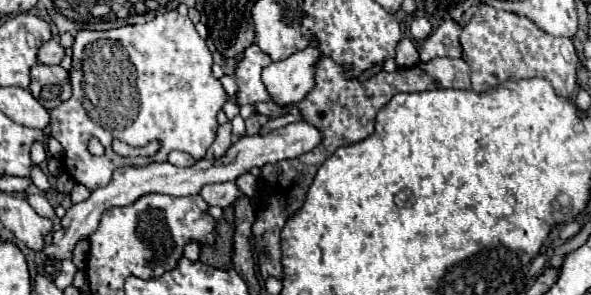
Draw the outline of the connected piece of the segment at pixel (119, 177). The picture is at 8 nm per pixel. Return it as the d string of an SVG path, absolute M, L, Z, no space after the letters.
M298 121L298 123L290 123L282 129L276 129L268 135L252 135L252 137L240 137L236 139L230 149L218 157L218 159L200 159L190 167L174 167L172 163L150 163L146 167L120 167L114 171L112 181L108 183L108 187L100 187L96 191L90 193L90 197L82 203L72 205L66 215L60 219L60 229L54 231L52 235L52 243L44 247L46 259L44 259L44 273L48 277L56 275L56 265L62 259L70 259L72 257L72 249L76 247L76 243L80 239L90 237L96 229L98 223L102 219L102 213L110 207L124 207L124 205L132 205L136 199L140 199L142 195L148 193L166 193L166 195L198 195L200 189L208 183L222 183L222 181L236 181L238 175L250 171L252 167L264 167L266 163L278 163L284 159L294 159L300 157L308 151L312 151L316 145L320 145L322 141L322 131L314 125L310 125L308 121Z

